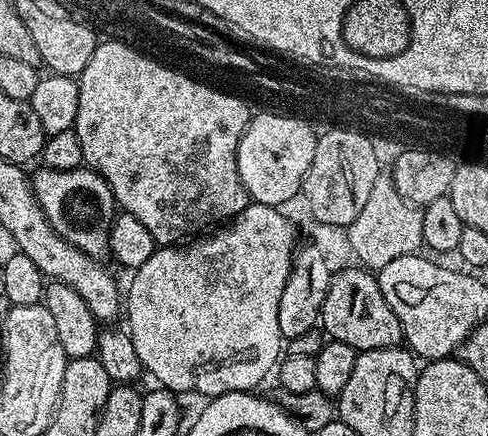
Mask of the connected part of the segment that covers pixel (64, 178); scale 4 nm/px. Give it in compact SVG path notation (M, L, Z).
M78 168L75 170L47 170L38 169L38 174L32 175L33 194L39 200L51 228L63 240L67 240L75 248L79 248L84 254L90 254L92 258L100 259L101 253L104 255L109 249L109 233L113 227L115 217L115 203L111 188L103 176L99 176L95 171L88 168Z

